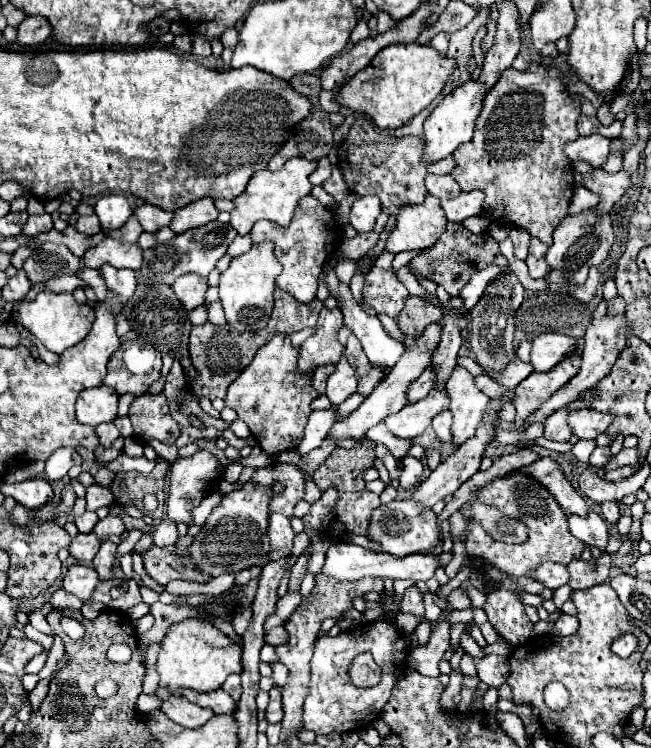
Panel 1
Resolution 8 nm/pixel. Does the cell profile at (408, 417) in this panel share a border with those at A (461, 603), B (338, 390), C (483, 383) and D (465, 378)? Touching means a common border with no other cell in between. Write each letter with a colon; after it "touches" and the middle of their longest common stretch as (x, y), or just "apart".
A: apart
B: apart
C: apart
D: touches (448, 396)

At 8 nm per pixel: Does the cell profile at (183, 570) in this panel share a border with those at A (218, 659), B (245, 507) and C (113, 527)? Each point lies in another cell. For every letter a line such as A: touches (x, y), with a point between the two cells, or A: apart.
A: apart
B: touches (194, 561)
C: apart

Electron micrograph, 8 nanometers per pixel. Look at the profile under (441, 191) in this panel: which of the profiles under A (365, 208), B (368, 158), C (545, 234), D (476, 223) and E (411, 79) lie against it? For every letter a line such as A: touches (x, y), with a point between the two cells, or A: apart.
A: apart
B: touches (424, 182)
C: touches (457, 182)
D: apart
E: apart

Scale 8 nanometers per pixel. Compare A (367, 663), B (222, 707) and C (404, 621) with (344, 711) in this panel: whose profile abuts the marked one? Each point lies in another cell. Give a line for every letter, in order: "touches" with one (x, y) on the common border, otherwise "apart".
A: touches (373, 661)
B: apart
C: touches (397, 628)

